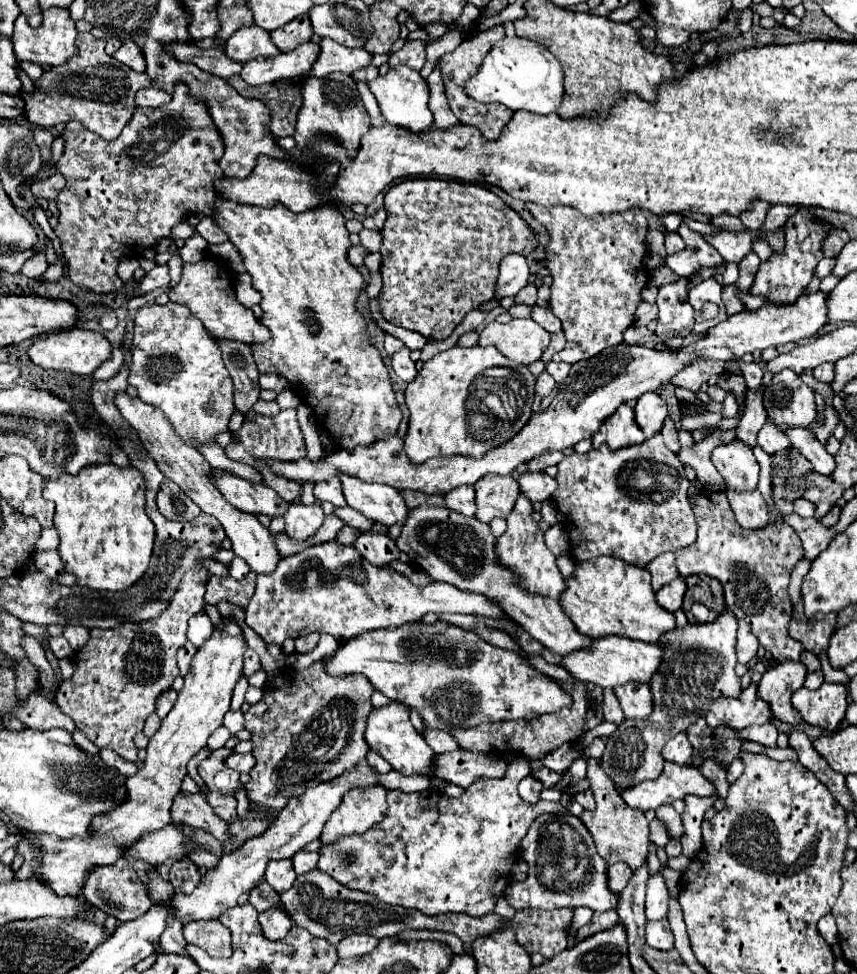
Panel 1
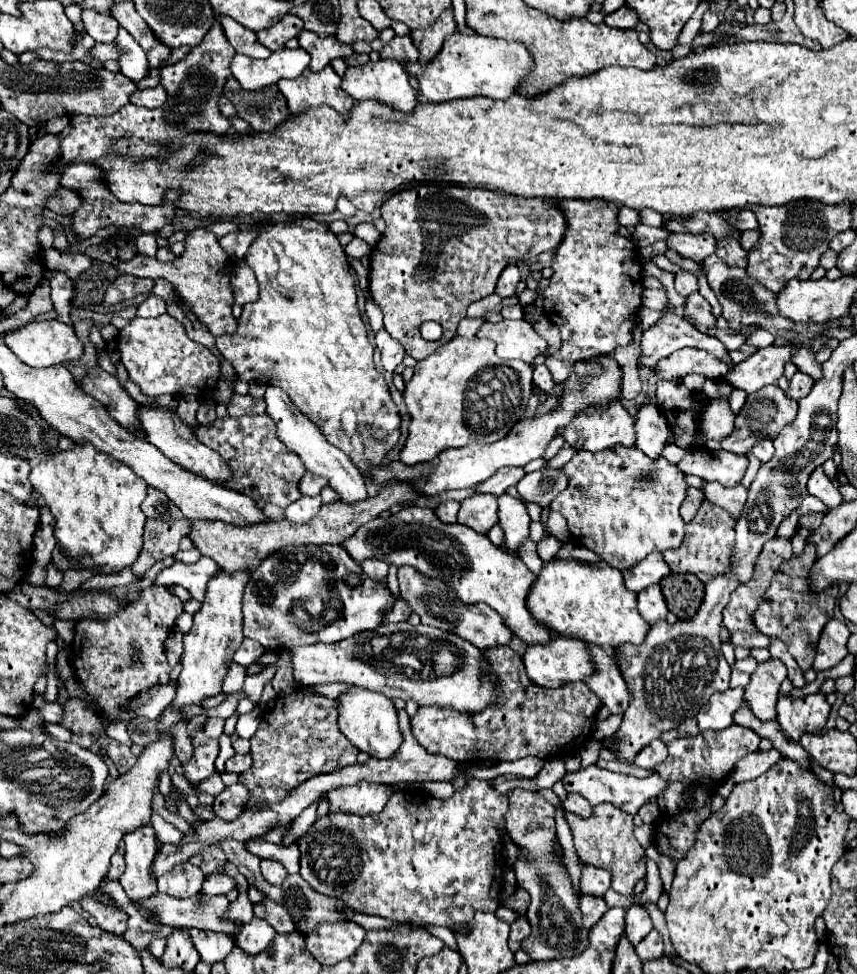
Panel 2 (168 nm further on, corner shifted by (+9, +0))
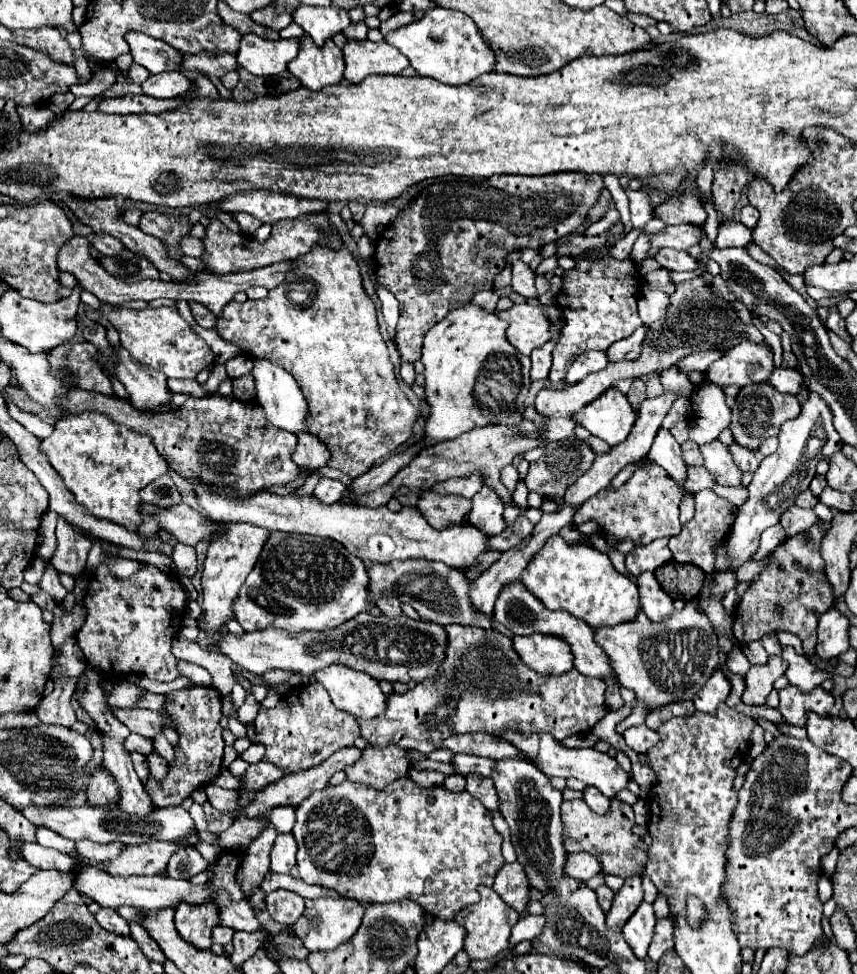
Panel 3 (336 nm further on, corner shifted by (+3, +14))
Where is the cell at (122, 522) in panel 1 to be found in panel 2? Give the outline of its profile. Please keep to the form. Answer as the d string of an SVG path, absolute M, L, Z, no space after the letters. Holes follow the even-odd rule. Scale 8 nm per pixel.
M79 443L67 451L55 451L45 463L33 465L31 485L43 495L55 517L55 537L63 553L81 569L101 567L105 573L119 573L131 567L141 551L145 515L141 503L147 483L131 467L97 451L91 443Z

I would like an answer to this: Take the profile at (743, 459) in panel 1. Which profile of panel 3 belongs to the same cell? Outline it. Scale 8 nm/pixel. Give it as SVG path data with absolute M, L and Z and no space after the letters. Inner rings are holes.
M733 443L733 445L729 445L729 451L731 451L735 465L737 465L741 471L757 471L759 461L757 461L753 449L745 449L745 447Z

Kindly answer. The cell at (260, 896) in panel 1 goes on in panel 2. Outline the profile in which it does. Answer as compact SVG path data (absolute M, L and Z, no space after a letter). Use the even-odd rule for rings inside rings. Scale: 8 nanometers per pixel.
M265 899L261 905L255 905L255 917L265 919L277 933L291 933L293 929L297 929L285 907L271 899Z

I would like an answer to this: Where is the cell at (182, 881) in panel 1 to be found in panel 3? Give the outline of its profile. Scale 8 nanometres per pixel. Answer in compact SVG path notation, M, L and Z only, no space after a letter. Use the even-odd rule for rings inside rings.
M187 847L169 859L167 875L173 879L191 879L197 873L205 871L207 867L209 867L209 863L201 857L201 853L195 847Z

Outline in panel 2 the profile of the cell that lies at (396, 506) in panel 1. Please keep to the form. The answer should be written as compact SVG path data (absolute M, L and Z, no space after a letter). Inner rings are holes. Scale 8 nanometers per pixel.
M269 385L265 395L263 395L265 403L267 403L267 415L273 419L275 427L277 427L277 437L281 439L281 443L285 443L285 447L289 447L289 451L297 453L303 461L303 465L307 467L307 471L327 477L329 485L341 495L341 501L345 503L357 503L367 499L367 491L365 491L365 481L363 475L357 471L357 467L351 463L351 459L347 455L343 455L343 451L339 451L337 447L329 445L329 441L321 435L321 431L317 429L315 423L311 423L289 399L289 395L285 395L285 391L281 391L281 387L273 387Z

